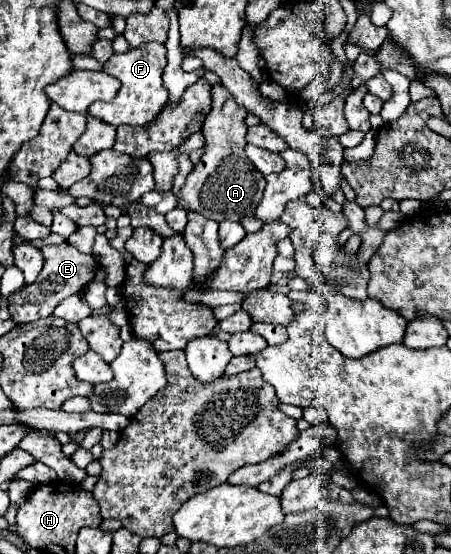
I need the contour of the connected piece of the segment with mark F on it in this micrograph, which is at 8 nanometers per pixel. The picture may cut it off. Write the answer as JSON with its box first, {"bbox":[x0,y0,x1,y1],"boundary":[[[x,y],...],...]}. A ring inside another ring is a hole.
{"bbox":[88,42,168,126],"boundary":[[[148,42],[138,48],[130,48],[124,54],[114,54],[106,64],[104,72],[118,78],[122,82],[116,98],[112,102],[94,102],[88,112],[92,116],[102,118],[112,126],[130,124],[130,126],[144,126],[156,118],[162,110],[164,102],[168,102],[168,90],[162,84],[162,72],[166,66],[166,46],[158,42]]]}

